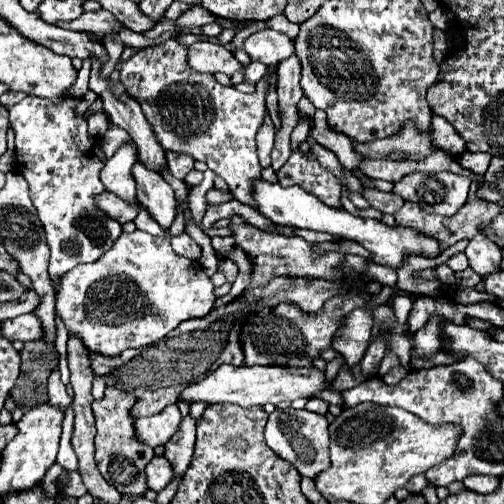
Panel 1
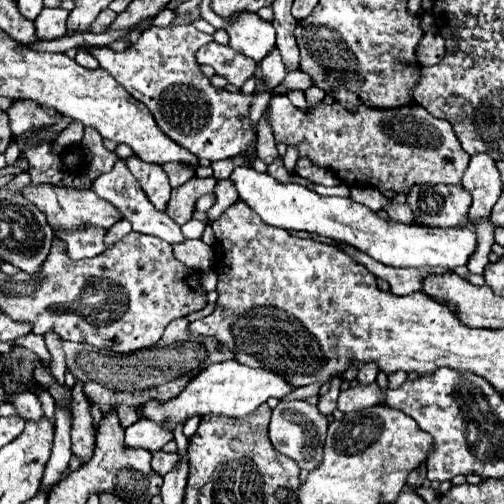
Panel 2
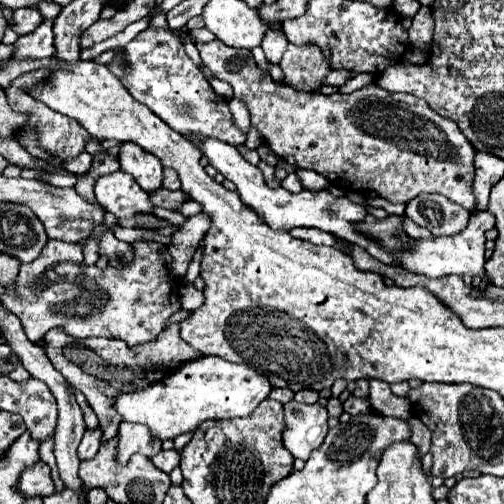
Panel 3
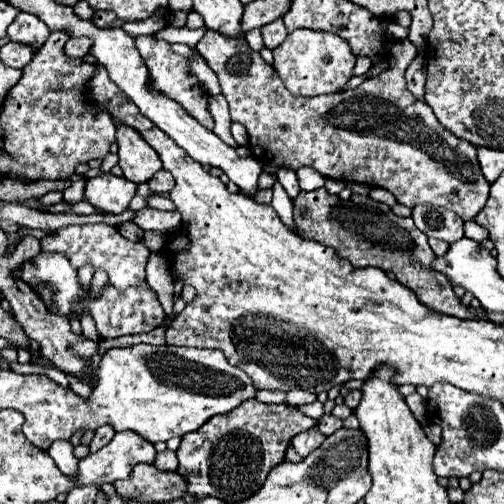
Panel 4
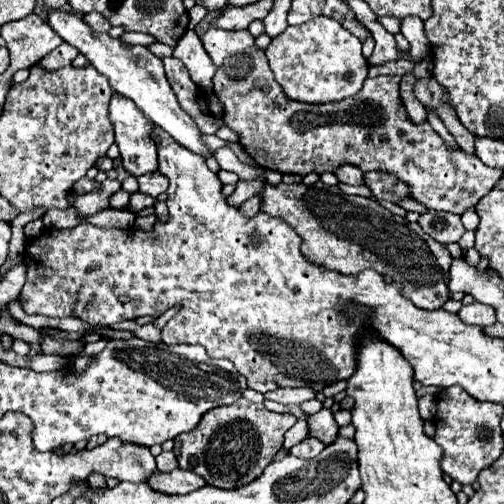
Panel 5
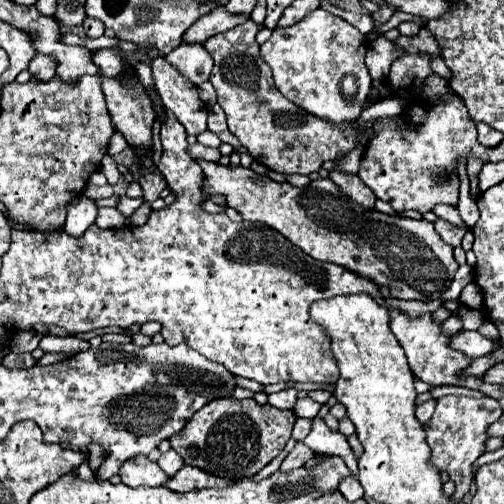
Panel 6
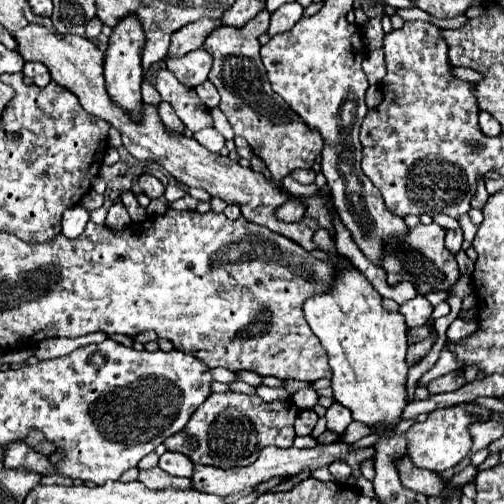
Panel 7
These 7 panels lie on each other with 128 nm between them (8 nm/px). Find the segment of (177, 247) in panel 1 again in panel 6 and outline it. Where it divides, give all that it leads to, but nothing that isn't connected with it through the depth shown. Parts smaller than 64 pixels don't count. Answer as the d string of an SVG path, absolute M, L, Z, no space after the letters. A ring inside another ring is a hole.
M106 154L104 156L104 160L102 160L102 168L100 168L104 174L108 174L108 182L110 184L116 184L118 182L118 176L120 176L120 172L118 172L118 164L116 164L116 160L110 156L110 154ZM78 196L76 200L72 200L72 204L68 204L64 232L68 232L70 236L82 236L86 232L86 228L94 224L96 214L98 214L98 208L96 208L94 200Z

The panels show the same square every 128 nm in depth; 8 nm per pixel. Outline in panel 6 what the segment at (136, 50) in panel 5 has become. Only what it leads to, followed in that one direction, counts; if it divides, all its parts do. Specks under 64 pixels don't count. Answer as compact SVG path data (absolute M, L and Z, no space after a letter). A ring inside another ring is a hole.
M96 50L94 64L100 64L100 72L104 76L120 76L124 72L124 58L116 50ZM134 64L134 70L136 70L136 76L140 78L144 90L152 90L154 88L154 80L152 80L150 66L146 66L146 64Z

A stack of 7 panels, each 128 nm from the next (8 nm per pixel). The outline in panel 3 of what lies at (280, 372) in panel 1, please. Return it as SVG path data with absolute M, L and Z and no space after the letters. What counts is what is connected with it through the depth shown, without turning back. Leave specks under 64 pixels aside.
M200 356L174 368L168 376L136 392L120 392L114 400L116 412L124 422L148 426L154 438L174 440L180 434L194 432L206 420L224 420L248 416L270 392L264 376L246 364L232 364L220 356Z

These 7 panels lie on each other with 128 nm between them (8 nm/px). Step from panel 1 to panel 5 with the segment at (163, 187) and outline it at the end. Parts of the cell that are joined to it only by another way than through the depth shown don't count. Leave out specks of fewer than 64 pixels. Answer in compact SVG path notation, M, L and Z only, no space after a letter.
M114 92L110 100L110 122L116 132L116 144L120 148L124 168L142 176L158 168L156 142L152 140L154 124L136 108L136 104Z

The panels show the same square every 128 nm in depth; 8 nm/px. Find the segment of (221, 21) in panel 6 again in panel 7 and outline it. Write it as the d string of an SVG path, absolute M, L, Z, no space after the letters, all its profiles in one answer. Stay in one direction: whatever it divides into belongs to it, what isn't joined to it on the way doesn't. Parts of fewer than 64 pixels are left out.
M202 18L202 20L196 20L180 30L176 30L172 34L172 40L170 40L170 48L168 48L168 58L172 56L184 56L196 48L200 48L204 44L204 38L214 30L222 26L220 20L208 20L208 18Z

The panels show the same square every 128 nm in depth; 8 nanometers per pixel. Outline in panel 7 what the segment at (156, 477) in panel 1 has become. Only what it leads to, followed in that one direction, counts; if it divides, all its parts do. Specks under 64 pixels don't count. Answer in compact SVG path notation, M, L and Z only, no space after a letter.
M164 452L160 456L160 468L172 476L188 476L188 478L194 472L192 460L188 460L184 454L176 454L176 452Z

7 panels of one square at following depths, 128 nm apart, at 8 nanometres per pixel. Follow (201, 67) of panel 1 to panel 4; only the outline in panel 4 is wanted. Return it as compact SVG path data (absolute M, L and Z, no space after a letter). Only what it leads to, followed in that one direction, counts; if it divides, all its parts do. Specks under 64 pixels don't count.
M206 30L204 38L196 44L200 56L216 72L222 96L230 104L232 122L240 122L248 132L248 148L262 166L298 170L310 166L326 178L342 182L362 182L366 186L380 186L390 190L396 200L408 208L416 204L442 206L456 212L464 220L472 220L486 204L490 184L480 172L476 148L442 128L432 108L412 96L406 88L404 72L416 56L416 46L406 40L396 40L389 54L390 68L354 90L338 94L322 94L316 98L296 98L282 84L276 70L262 60L262 56L248 46L244 38L228 38L220 32Z

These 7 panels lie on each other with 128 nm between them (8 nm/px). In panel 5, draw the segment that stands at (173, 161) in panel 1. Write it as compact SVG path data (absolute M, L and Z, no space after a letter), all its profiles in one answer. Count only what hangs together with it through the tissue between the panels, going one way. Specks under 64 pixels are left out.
M150 172L150 174L140 176L138 184L140 184L140 192L144 192L144 194L148 194L152 198L156 198L162 192L166 192L166 188L168 188L168 180L160 172Z

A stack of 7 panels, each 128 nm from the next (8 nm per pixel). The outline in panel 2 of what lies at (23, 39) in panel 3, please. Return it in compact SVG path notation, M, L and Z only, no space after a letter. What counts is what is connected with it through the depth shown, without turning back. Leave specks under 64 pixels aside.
M42 8L40 16L34 20L38 40L54 40L66 34L68 12L62 8Z

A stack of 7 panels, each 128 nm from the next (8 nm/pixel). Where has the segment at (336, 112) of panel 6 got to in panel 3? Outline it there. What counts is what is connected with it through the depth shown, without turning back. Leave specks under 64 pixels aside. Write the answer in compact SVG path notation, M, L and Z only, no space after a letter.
M288 42L280 68L284 72L284 84L298 92L318 92L322 88L322 80L334 70L320 46L296 46L292 42Z

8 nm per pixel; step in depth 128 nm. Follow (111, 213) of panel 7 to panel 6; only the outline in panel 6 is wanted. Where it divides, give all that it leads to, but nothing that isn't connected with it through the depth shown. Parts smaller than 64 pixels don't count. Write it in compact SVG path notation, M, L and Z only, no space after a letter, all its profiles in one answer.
M120 196L120 202L118 202L118 212L122 214L122 216L130 216L138 206L142 206L144 204L144 200L132 200L132 198L128 198L128 196Z

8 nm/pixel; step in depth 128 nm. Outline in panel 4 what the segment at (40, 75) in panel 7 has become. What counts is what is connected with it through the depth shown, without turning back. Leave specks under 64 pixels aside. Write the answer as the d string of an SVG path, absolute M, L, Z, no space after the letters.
M70 38L64 46L64 54L68 58L84 58L90 50L90 40L88 38Z

